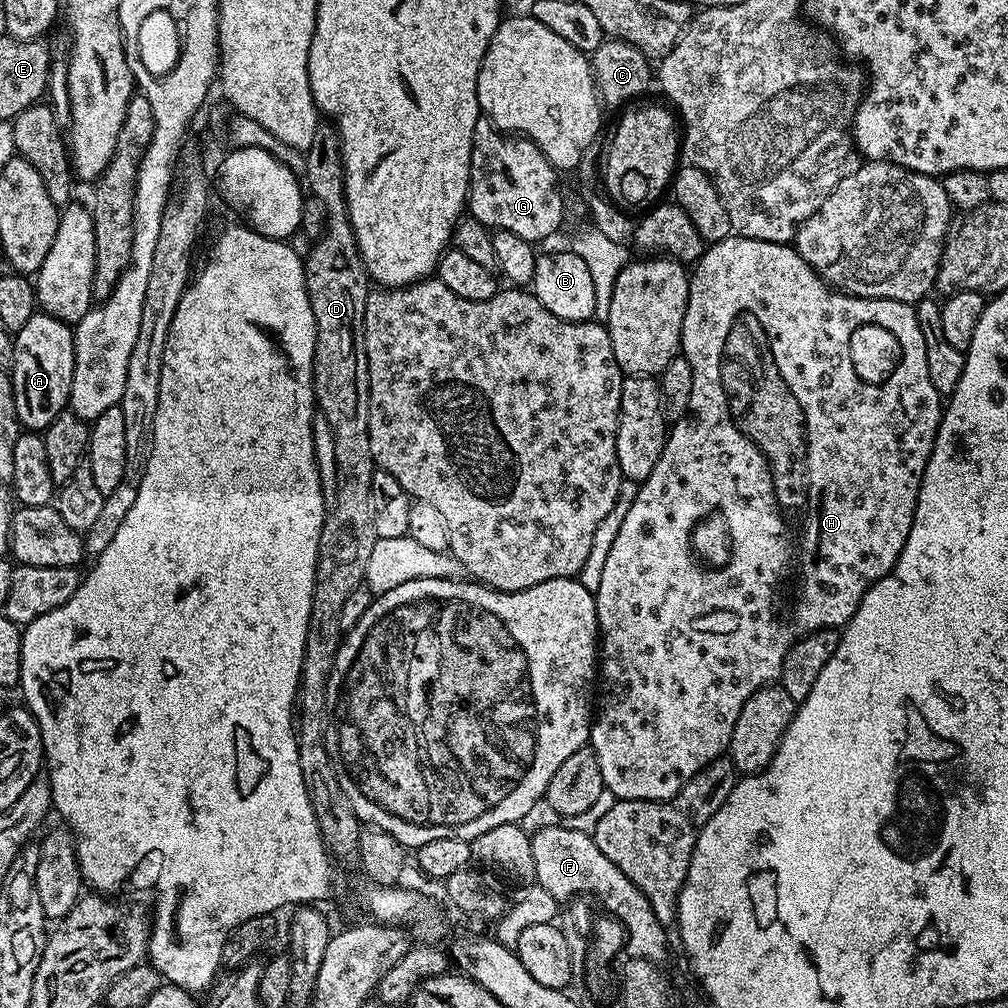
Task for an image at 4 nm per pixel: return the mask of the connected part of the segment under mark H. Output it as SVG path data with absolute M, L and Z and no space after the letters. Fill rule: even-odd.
M733 234L727 236L725 240L719 240L717 244L708 244L690 272L686 314L682 318L680 352L690 362L690 370L694 374L694 386L690 390L688 411L671 425L664 441L664 449L658 458L658 466L654 466L654 470L650 470L650 474L637 487L634 502L630 510L626 510L626 518L622 518L622 527L618 529L618 534L614 534L610 554L606 554L606 566L602 566L602 582L598 582L598 590L594 594L596 617L600 623L598 676L602 684L604 680L604 693L601 696L599 693L598 703L594 708L590 746L596 751L598 766L602 766L602 782L605 789L609 793L613 792L616 800L673 800L682 790L682 786L686 786L686 782L694 778L694 774L698 774L698 770L702 770L711 760L725 755L730 738L734 734L734 722L738 722L738 714L746 698L750 698L750 694L754 694L759 688L765 688L767 684L775 684L779 681L780 671L789 650L812 632L823 628L840 630L850 622L850 618L854 618L866 590L870 590L874 582L878 582L895 568L906 546L906 538L910 534L910 526L918 502L922 474L926 470L926 462L936 444L936 431L942 415L942 398L938 390L934 390L934 382L930 382L930 370L926 366L926 338L918 326L915 307L897 300L875 300L869 296L850 296L847 292L837 292L835 288L824 283L824 279L799 256L791 243L762 242L758 238L746 238ZM716 513L726 518L728 537L732 540L732 558L722 568L706 568L692 552L692 531L701 520Z

